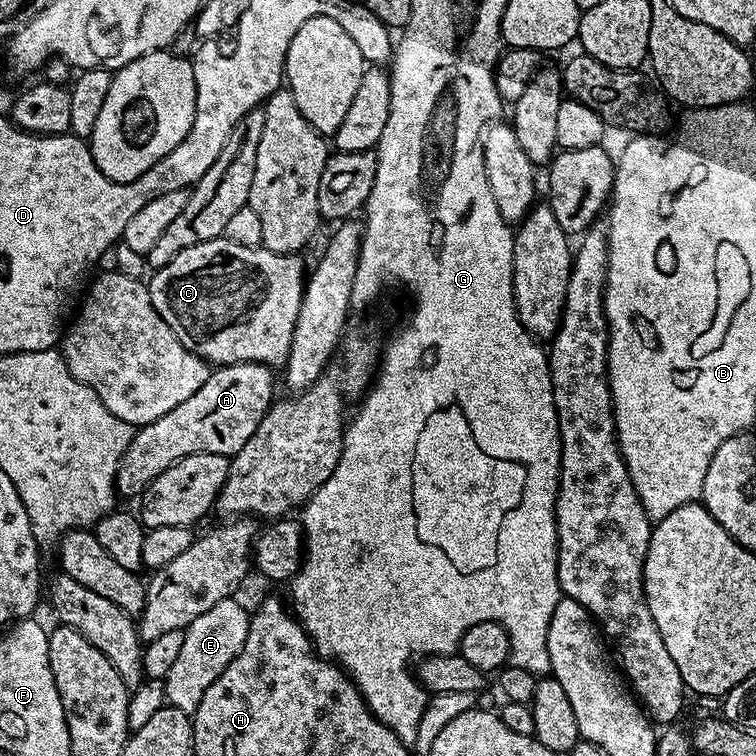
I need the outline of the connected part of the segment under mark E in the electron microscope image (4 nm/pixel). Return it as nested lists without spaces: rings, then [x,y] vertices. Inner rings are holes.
[[[229,598],[210,606],[206,614],[198,614],[198,618],[188,624],[184,629],[182,651],[178,653],[174,666],[170,666],[170,674],[163,679],[164,695],[171,707],[189,714],[195,713],[202,702],[202,694],[214,686],[218,674],[222,674],[222,670],[226,670],[226,666],[230,666],[242,650],[249,619],[249,609],[244,609],[236,598]]]

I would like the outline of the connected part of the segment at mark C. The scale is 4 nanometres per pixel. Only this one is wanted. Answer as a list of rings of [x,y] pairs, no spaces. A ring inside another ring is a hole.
[[[223,238],[211,240],[210,242],[202,242],[198,246],[190,246],[186,250],[182,250],[182,254],[178,254],[178,258],[174,258],[166,266],[157,268],[151,273],[152,280],[149,279],[147,281],[150,302],[154,306],[154,310],[158,310],[162,322],[166,322],[166,326],[170,326],[170,330],[174,330],[178,342],[182,342],[182,346],[186,346],[186,350],[190,350],[195,356],[200,357],[201,360],[207,362],[209,365],[267,364],[273,370],[280,370],[288,363],[290,342],[294,338],[294,326],[298,322],[298,310],[302,306],[302,298],[304,297],[306,267],[304,268],[304,264],[300,259],[299,255],[283,256],[263,246],[259,248],[234,246],[234,242]]]

